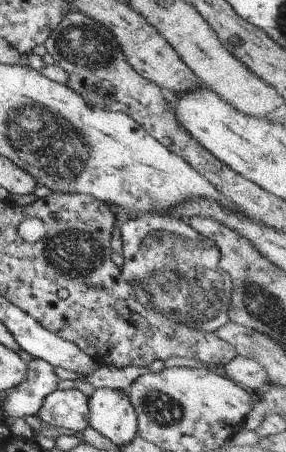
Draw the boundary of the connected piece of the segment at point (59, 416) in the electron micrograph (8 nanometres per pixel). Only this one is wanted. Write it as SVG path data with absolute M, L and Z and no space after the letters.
M77 389L53 390L42 401L36 416L47 425L66 428L80 436L88 428L87 397Z

